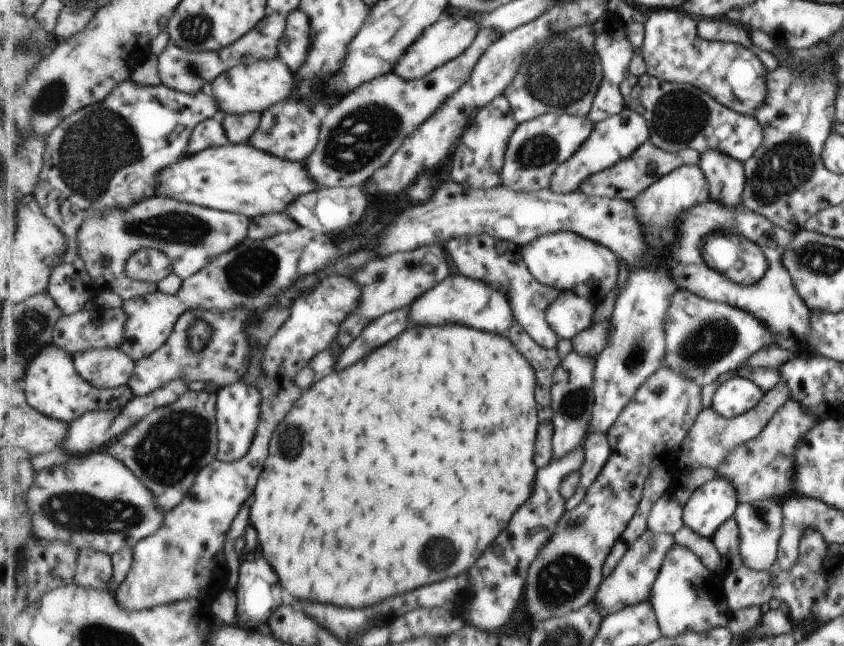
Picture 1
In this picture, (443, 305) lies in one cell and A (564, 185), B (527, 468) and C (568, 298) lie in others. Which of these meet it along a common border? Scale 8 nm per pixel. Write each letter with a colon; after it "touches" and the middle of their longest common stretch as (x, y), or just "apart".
A: apart
B: touches (461, 324)
C: apart

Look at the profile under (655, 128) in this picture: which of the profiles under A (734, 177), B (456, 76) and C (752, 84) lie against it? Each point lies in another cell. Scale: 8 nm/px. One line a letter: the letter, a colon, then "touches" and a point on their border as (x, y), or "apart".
A: touches (722, 152)
B: apart
C: touches (693, 86)

